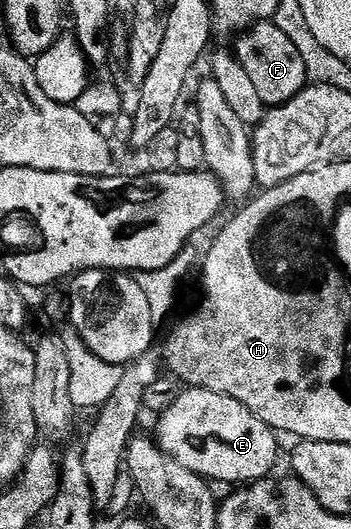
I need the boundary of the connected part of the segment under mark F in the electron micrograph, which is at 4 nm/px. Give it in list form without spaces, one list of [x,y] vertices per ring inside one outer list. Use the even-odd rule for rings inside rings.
[[[273,22],[252,24],[239,38],[240,40],[233,45],[234,54],[241,66],[245,66],[250,81],[254,83],[260,99],[267,108],[291,101],[308,85],[305,61],[301,58],[297,46],[293,46],[293,41],[282,30],[277,30]]]

